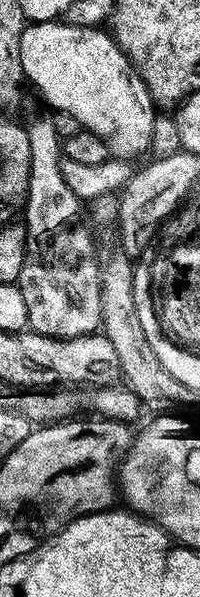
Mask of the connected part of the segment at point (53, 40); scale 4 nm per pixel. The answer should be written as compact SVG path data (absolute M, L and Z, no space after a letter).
M59 19L28 24L21 35L21 63L26 78L35 83L53 108L80 121L84 125L82 128L103 140L116 158L130 159L138 153L148 152L157 109L140 70L131 64L130 57L115 42L114 36L103 31L99 27L86 29L69 25Z

